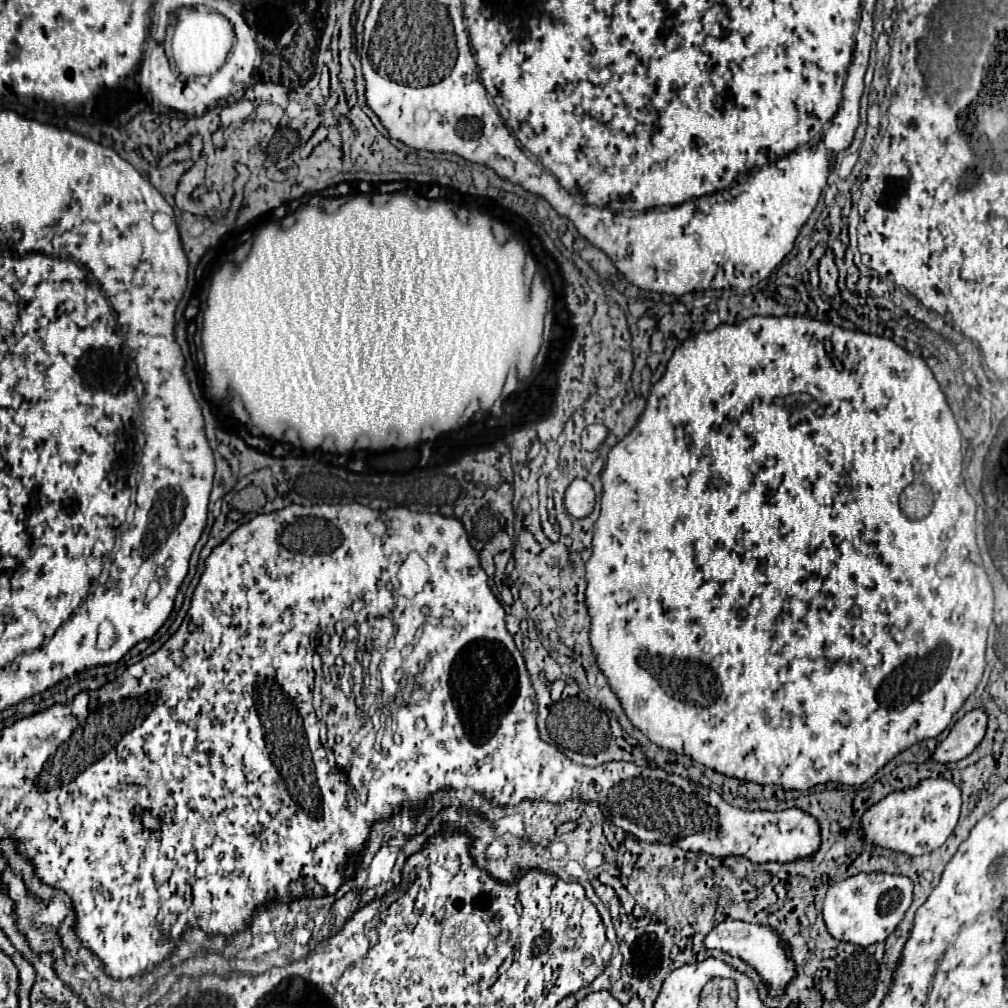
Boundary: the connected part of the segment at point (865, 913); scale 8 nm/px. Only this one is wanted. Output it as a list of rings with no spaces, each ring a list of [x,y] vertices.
[[[859,873],[835,883],[823,901],[823,919],[827,931],[839,939],[859,947],[869,947],[885,941],[903,921],[913,899],[913,883],[903,875],[889,873]]]

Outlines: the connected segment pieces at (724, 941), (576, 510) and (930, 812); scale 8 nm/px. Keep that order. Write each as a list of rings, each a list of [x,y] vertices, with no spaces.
[[[723,921],[705,935],[703,947],[705,949],[721,949],[721,951],[727,951],[727,953],[737,955],[743,961],[747,961],[751,967],[755,967],[759,971],[759,975],[771,987],[771,995],[779,995],[781,989],[785,987],[785,983],[789,983],[795,973],[793,963],[787,959],[785,951],[781,949],[777,931],[773,931],[769,927],[751,925],[751,923],[743,923],[743,921]]]
[[[575,479],[565,491],[565,509],[569,511],[569,515],[583,519],[593,511],[593,507],[595,507],[593,487],[583,479]]]
[[[927,779],[913,789],[895,791],[881,799],[863,817],[867,841],[914,857],[931,853],[945,843],[957,825],[961,813],[961,791],[947,779]]]

